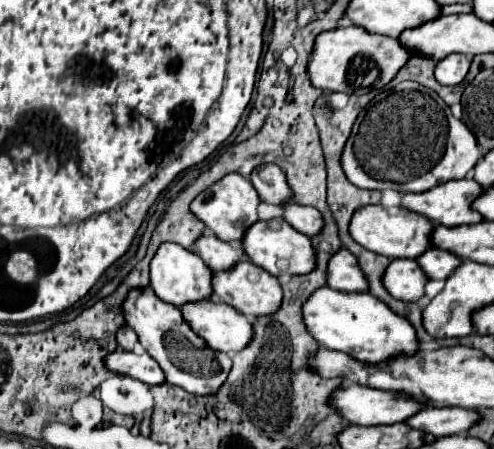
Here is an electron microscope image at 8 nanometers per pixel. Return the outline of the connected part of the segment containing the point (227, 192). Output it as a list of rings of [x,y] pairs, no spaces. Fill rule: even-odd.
[[[227,174],[213,186],[209,186],[205,192],[201,192],[193,202],[191,202],[191,212],[205,222],[205,226],[221,240],[225,242],[241,242],[245,236],[245,228],[253,226],[259,216],[257,216],[257,206],[259,206],[259,194],[255,192],[253,184],[243,178],[241,174]]]

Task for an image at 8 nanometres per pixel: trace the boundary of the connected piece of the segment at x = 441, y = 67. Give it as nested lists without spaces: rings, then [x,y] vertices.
[[[451,54],[445,60],[437,62],[435,68],[435,78],[439,84],[445,86],[457,86],[465,80],[467,72],[471,66],[471,58],[467,58],[465,54]]]

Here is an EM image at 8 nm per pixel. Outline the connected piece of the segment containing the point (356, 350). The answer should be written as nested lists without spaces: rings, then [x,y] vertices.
[[[319,288],[303,306],[303,318],[313,338],[337,352],[345,352],[365,364],[381,364],[399,354],[415,354],[419,350],[413,324],[397,316],[385,302],[369,294],[345,294],[331,288]]]

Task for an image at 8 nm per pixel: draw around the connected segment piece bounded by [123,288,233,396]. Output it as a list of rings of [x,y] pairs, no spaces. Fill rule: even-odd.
[[[147,288],[139,292],[137,290],[129,292],[129,298],[123,304],[123,312],[125,312],[127,326],[131,326],[137,332],[139,342],[145,346],[147,354],[153,360],[157,360],[169,384],[179,386],[195,396],[213,396],[217,394],[217,388],[225,384],[229,376],[229,368],[233,366],[231,356],[209,348],[205,340],[201,340],[189,328],[189,324],[181,316],[181,310],[177,306],[159,300],[155,292]]]

